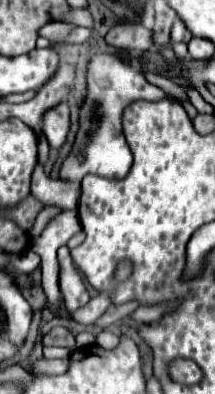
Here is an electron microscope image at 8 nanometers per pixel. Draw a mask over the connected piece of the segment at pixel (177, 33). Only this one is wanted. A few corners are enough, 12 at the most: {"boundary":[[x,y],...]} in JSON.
{"boundary":[[179,21],[173,23],[171,29],[171,41],[189,41],[191,33]]}

